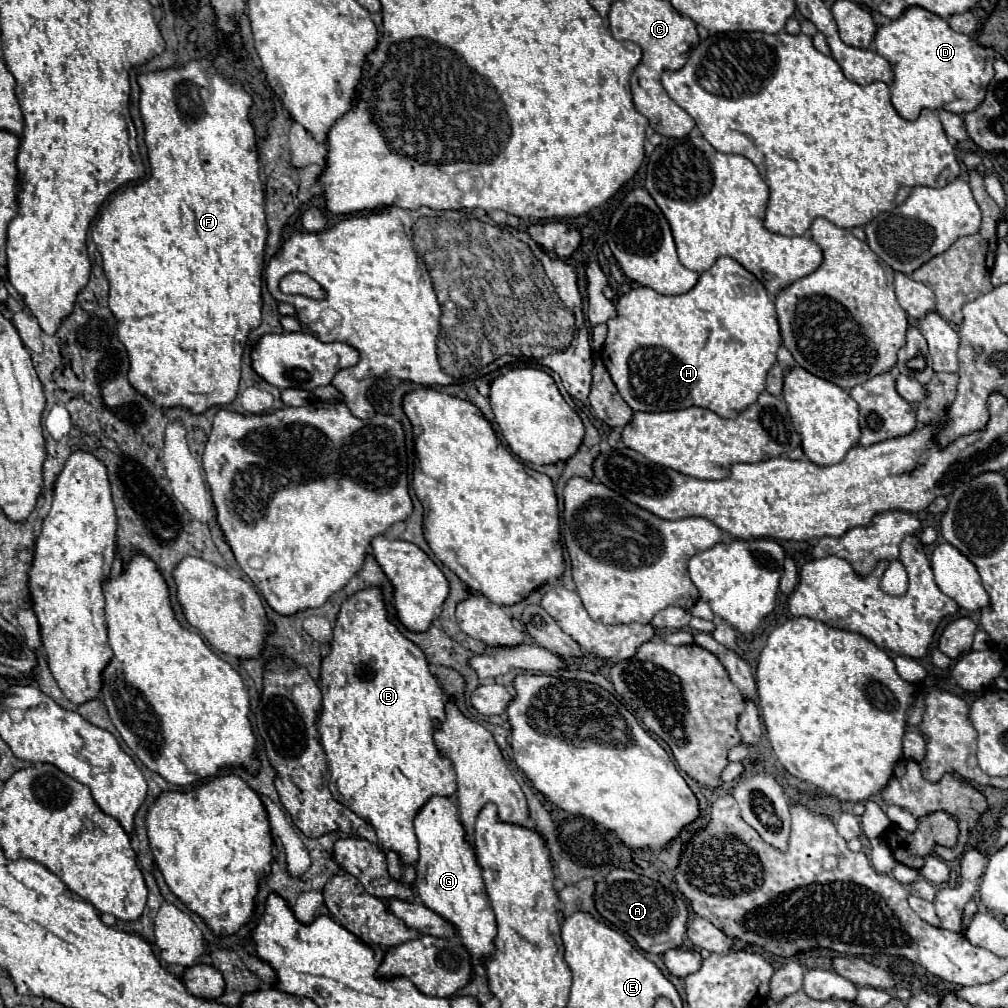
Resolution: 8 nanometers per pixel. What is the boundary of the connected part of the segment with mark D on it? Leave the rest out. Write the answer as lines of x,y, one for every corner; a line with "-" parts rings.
909,7
895,21
881,25
873,47
893,67
891,103
907,121
915,121
921,109
947,109
957,115
977,109
993,77
995,51
953,31
939,15
923,7

